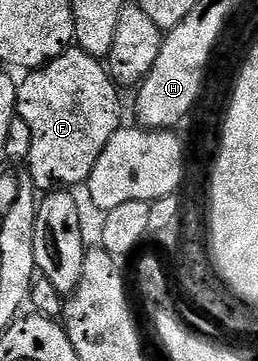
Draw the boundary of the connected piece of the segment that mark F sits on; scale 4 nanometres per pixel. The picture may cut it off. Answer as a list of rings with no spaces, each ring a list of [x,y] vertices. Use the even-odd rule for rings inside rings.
[[[73,46],[25,77],[17,88],[16,113],[29,124],[33,136],[27,170],[36,189],[47,192],[58,186],[73,188],[86,183],[110,137],[123,126],[118,85],[108,67]]]

